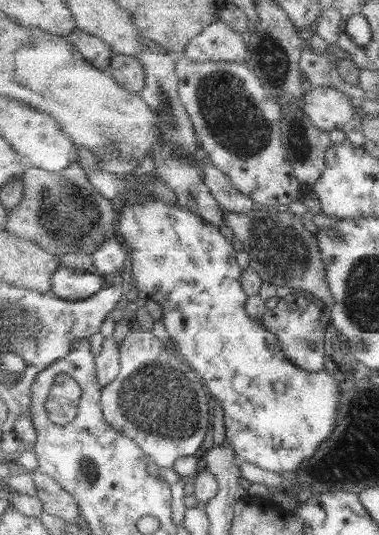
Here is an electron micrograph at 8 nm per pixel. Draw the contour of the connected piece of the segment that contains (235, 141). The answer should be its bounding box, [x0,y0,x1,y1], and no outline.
[168,51,301,208]

